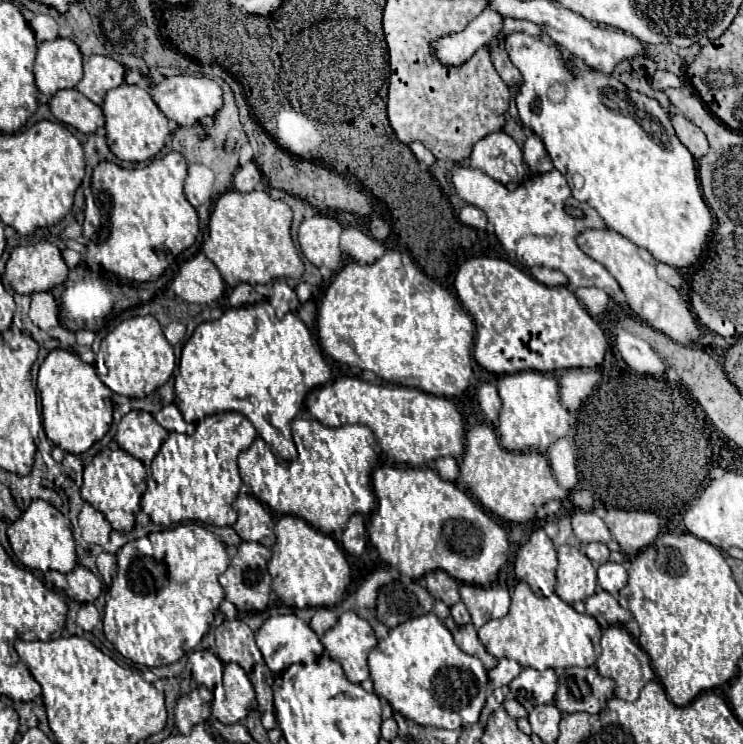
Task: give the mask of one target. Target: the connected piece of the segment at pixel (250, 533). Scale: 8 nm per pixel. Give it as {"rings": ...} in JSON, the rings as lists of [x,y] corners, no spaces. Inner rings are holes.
{"rings":[[[242,486],[240,496],[234,502],[234,510],[238,514],[238,522],[234,524],[234,530],[242,540],[248,542],[260,542],[268,548],[274,546],[274,520],[270,512],[252,496],[248,486]]]}

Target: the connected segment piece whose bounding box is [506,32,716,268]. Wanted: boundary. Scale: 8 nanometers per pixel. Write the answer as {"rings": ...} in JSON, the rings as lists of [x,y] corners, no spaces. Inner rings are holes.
{"rings":[[[514,32],[506,36],[506,52],[524,78],[516,96],[520,118],[524,126],[544,140],[554,168],[566,176],[574,198],[592,206],[608,228],[648,250],[654,260],[674,268],[696,268],[710,234],[716,230],[716,218],[702,198],[694,156],[676,136],[670,114],[656,100],[626,90],[622,82],[598,74],[582,60],[574,58],[572,66],[566,66],[560,58],[558,44],[548,46],[544,40]]]}

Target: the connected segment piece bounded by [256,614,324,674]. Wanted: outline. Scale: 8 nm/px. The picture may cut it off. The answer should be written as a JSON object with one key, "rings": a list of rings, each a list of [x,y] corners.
{"rings":[[[296,614],[270,616],[262,628],[256,632],[256,644],[270,666],[272,672],[278,674],[278,650],[288,644],[298,644],[306,656],[306,660],[316,660],[324,646],[320,644],[316,632],[302,622]]]}

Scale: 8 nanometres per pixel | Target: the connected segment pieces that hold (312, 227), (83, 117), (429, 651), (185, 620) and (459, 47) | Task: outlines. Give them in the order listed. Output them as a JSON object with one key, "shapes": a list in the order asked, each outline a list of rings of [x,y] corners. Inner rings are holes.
{"shapes":[[[[314,214],[304,220],[298,228],[298,244],[302,254],[314,266],[326,266],[332,272],[340,268],[342,252],[340,252],[340,224],[324,214]]],[[[60,90],[50,100],[50,110],[56,120],[74,126],[78,132],[90,134],[104,126],[102,108],[90,102],[78,90]]],[[[434,612],[410,618],[404,624],[390,630],[388,638],[380,640],[378,646],[368,656],[368,668],[370,678],[374,682],[374,692],[390,702],[390,706],[402,714],[406,720],[420,724],[420,726],[434,726],[434,728],[464,728],[470,724],[476,724],[480,718],[480,710],[486,702],[486,690],[488,690],[488,672],[482,666],[482,662],[476,656],[464,654],[448,628],[438,620]]],[[[180,524],[146,538],[152,544],[155,560],[166,562],[166,586],[154,590],[154,594],[134,594],[134,590],[126,586],[126,574],[118,570],[104,608],[104,636],[124,658],[152,668],[178,662],[184,654],[190,654],[210,630],[214,612],[224,600],[218,576],[226,570],[230,558],[218,536],[200,524]],[[168,550],[170,558],[164,558]]],[[[487,7],[482,14],[470,22],[466,30],[444,36],[434,44],[434,54],[446,66],[464,64],[480,46],[490,40],[502,40],[504,16]]]]}

